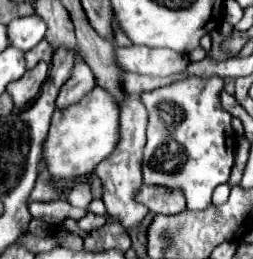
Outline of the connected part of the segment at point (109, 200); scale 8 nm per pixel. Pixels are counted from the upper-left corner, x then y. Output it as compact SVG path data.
M128 95L126 101L120 107L120 143L116 145L116 151L108 155L108 159L100 161L96 165L96 175L100 177L104 185L104 203L108 209L110 217L118 217L124 227L134 227L138 225L144 215L148 215L148 209L140 205L134 195L142 185L142 175L140 175L140 163L144 155L144 143L146 143L146 125L148 125L148 113L146 107L142 105L138 95Z

